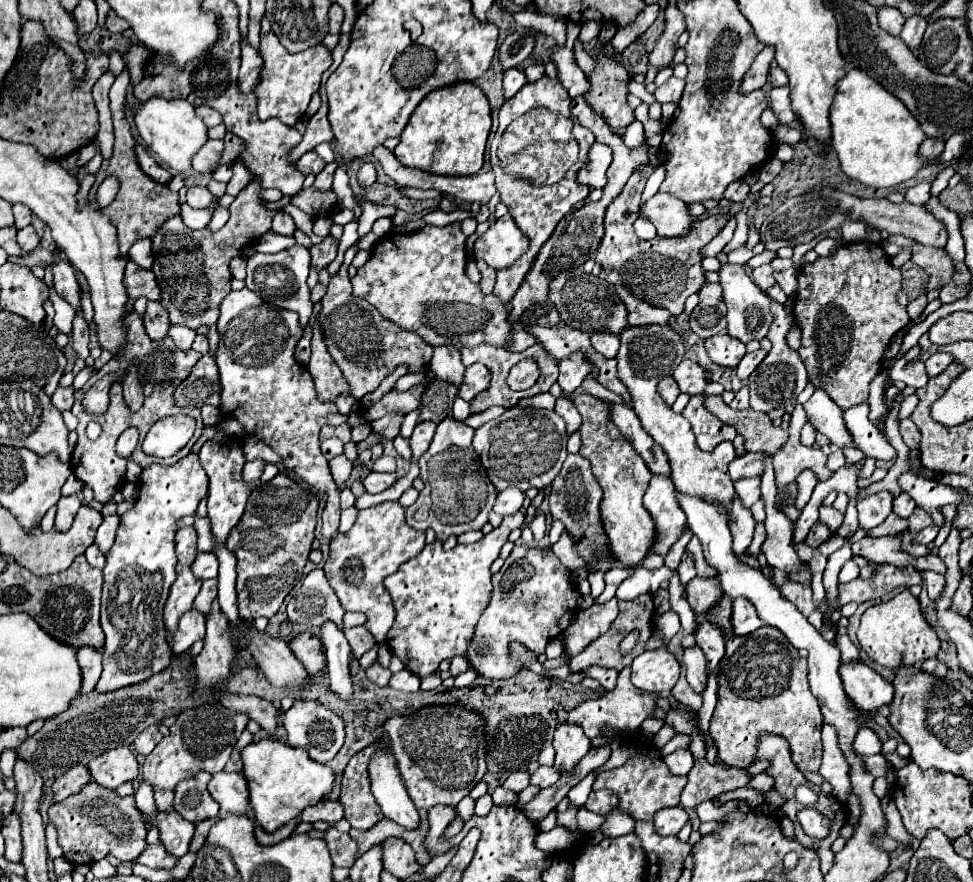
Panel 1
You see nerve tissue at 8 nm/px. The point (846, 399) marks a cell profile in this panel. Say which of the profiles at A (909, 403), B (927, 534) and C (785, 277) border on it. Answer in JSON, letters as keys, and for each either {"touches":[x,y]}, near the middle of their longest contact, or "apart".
{"A":"apart","B":"apart","C":{"touches":[797,283]}}

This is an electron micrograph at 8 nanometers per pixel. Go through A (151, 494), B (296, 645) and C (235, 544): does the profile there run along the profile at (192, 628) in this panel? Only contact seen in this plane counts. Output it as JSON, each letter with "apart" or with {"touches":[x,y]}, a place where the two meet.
{"A":{"touches":[169,648]},"B":"apart","C":"apart"}

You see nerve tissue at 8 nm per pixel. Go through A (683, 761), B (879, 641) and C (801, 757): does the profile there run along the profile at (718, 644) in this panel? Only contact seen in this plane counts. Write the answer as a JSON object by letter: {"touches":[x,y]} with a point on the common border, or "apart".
{"A":"apart","B":"apart","C":{"touches":[722,657]}}

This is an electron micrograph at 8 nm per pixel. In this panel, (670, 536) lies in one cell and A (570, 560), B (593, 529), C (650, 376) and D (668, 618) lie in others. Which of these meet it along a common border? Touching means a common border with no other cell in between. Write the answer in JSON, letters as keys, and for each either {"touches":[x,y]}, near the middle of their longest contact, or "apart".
{"A":"apart","B":"apart","C":{"touches":[673,483]},"D":"apart"}

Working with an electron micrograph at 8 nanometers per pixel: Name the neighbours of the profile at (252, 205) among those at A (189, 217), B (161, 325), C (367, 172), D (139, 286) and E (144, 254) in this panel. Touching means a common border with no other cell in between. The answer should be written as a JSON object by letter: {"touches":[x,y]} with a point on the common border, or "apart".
{"A":{"touches":[188,226]},"B":{"touches":[167,311]},"C":"apart","D":{"touches":[158,284]},"E":{"touches":[152,253]}}

